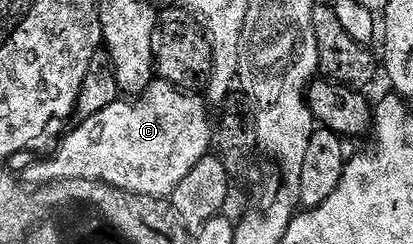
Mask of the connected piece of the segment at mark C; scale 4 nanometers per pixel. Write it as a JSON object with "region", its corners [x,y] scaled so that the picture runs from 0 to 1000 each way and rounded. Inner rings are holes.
{"region":[[[378,320],[327,418],[310,402],[278,410],[257,434],[257,451],[237,451],[228,484],[191,496],[182,512],[186,525],[148,582],[145,611],[119,656],[80,680],[85,750],[104,762],[128,754],[133,738],[232,738],[298,787],[414,807],[431,746],[479,680],[489,643],[506,635],[518,590],[518,492],[504,480],[506,430],[455,377],[462,373],[436,365],[409,328]]]}

